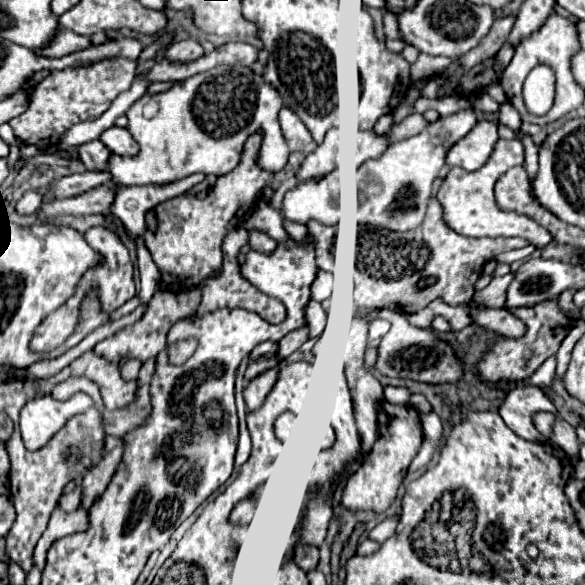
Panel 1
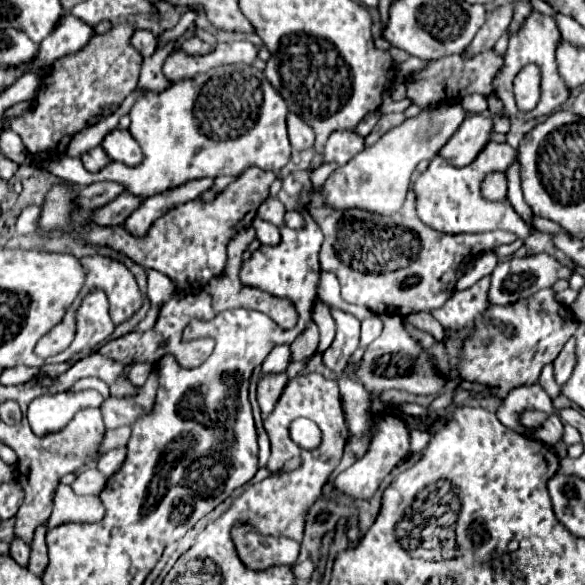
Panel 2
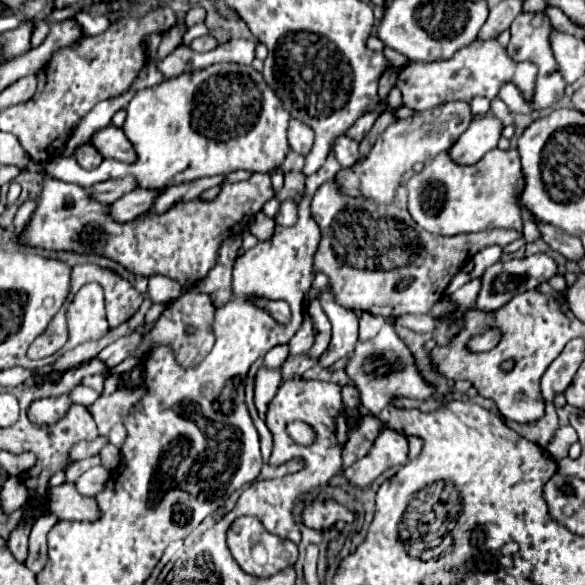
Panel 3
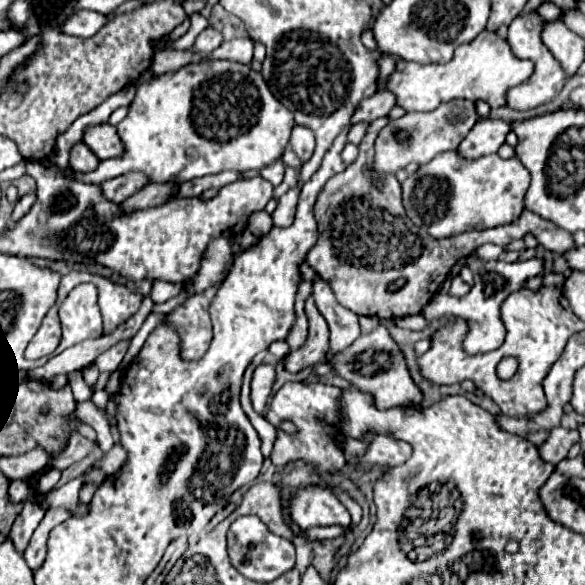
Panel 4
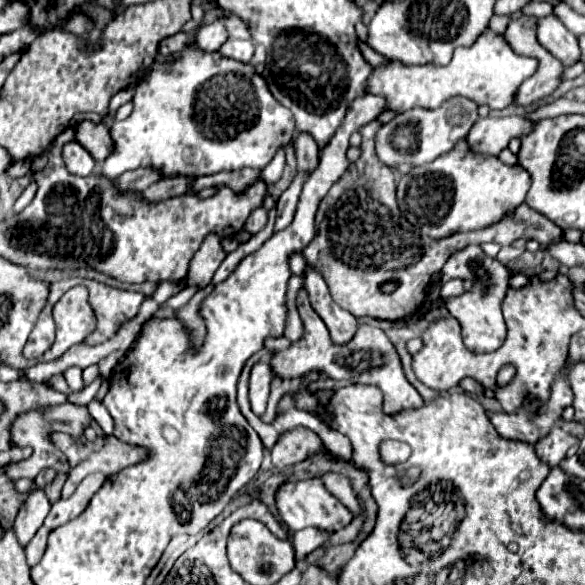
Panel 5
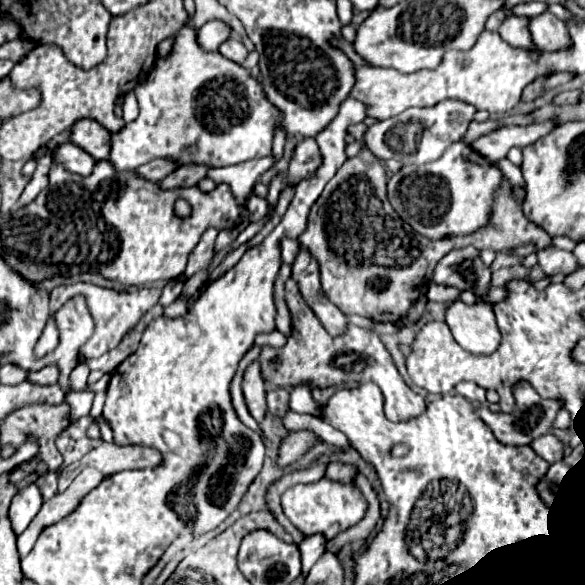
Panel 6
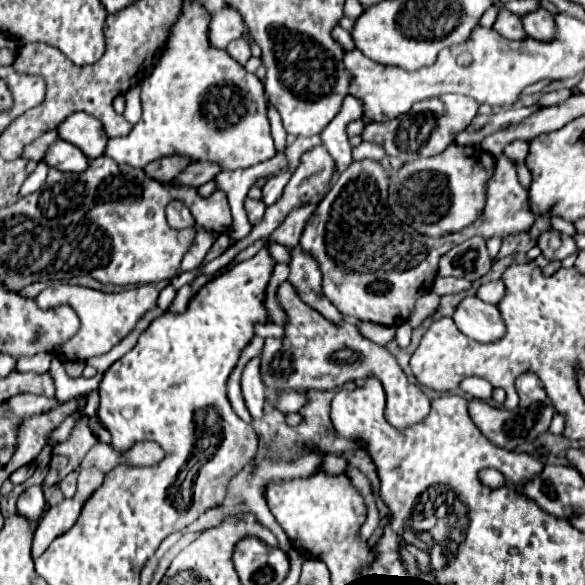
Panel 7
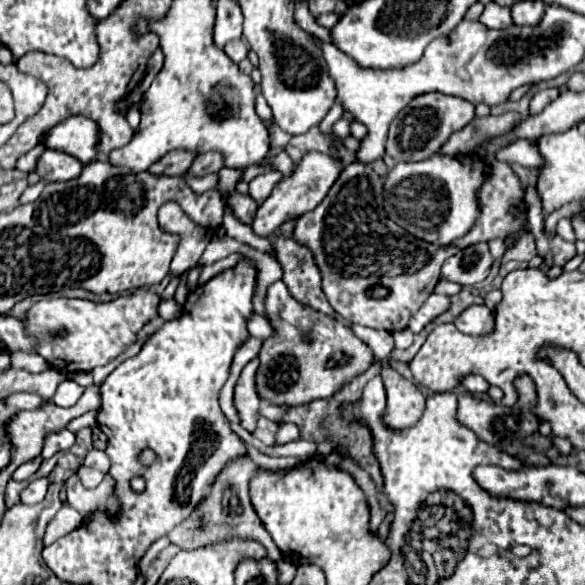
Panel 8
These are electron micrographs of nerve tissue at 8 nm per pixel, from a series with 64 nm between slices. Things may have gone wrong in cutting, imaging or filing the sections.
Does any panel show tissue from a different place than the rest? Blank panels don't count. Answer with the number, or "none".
none

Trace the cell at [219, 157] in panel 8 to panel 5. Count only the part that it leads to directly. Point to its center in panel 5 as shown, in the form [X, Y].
[168, 188]

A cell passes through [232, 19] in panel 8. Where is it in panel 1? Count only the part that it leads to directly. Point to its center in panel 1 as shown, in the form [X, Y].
[186, 50]

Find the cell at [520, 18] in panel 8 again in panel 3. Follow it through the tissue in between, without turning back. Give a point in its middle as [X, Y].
[572, 53]

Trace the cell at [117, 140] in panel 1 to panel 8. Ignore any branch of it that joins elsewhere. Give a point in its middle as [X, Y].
[78, 135]

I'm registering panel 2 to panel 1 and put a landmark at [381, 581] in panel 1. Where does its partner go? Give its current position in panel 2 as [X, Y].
[363, 571]

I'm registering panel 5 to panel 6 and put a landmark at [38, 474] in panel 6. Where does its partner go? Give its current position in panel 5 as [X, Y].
[42, 476]

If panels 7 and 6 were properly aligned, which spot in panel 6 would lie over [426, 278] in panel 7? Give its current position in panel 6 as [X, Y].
[421, 279]

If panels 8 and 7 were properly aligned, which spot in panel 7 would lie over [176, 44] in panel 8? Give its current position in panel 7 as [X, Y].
[176, 42]

